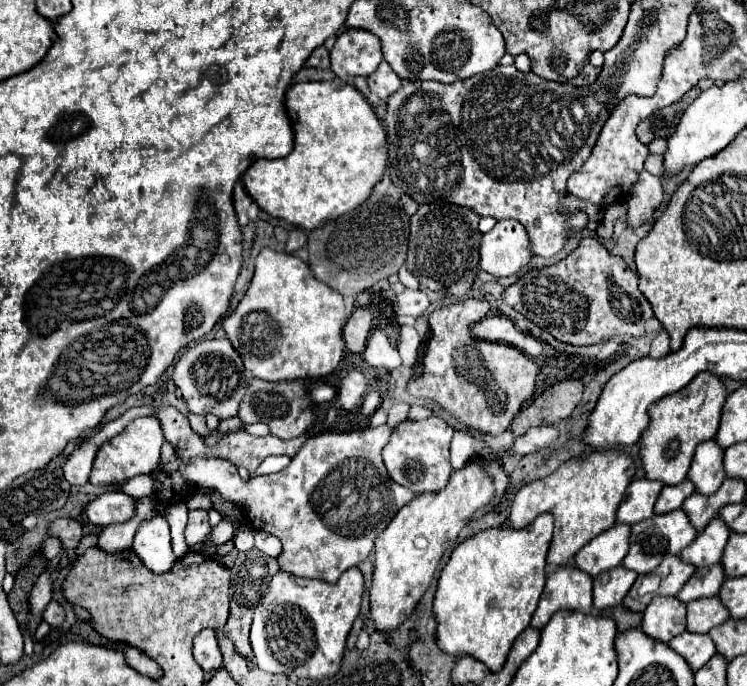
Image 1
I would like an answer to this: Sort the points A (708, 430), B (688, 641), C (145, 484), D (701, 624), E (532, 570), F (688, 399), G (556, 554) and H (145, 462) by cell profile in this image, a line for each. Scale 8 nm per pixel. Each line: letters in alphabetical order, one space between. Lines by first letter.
A F
B
C
D
E
G
H

